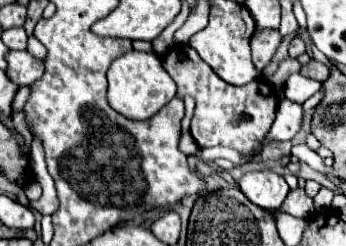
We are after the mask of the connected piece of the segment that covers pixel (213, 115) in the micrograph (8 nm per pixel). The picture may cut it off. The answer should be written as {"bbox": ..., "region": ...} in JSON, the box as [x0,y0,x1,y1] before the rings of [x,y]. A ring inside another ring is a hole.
{"bbox":[161,45,277,151],"region":[[[173,45],[173,49],[161,57],[165,71],[177,83],[177,97],[191,95],[195,99],[195,113],[191,119],[191,135],[199,147],[233,147],[237,151],[251,151],[261,145],[269,133],[275,111],[277,111],[277,93],[263,79],[255,79],[249,85],[235,87],[221,81],[215,71],[199,59],[199,55],[187,45]]]}

